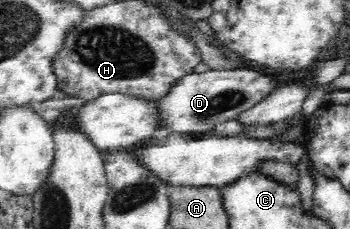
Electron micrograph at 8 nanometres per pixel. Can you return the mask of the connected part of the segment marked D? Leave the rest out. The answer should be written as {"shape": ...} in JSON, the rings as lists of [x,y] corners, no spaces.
{"shape":[[[251,68],[211,69],[184,76],[169,92],[167,100],[160,103],[164,124],[170,132],[180,132],[190,137],[211,135],[217,125],[235,120],[236,116],[264,102],[284,86],[273,75],[261,74]]]}

